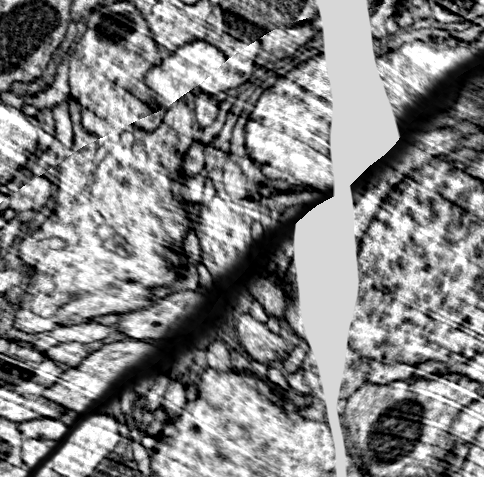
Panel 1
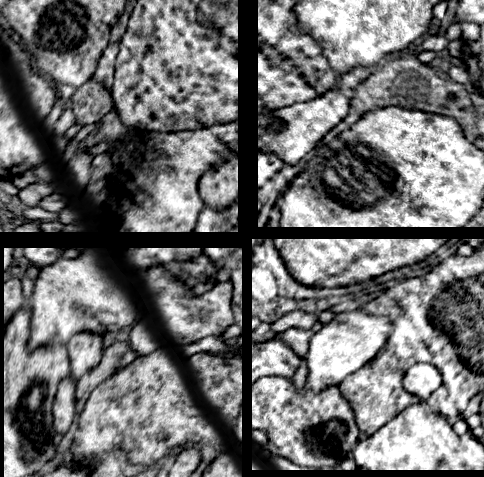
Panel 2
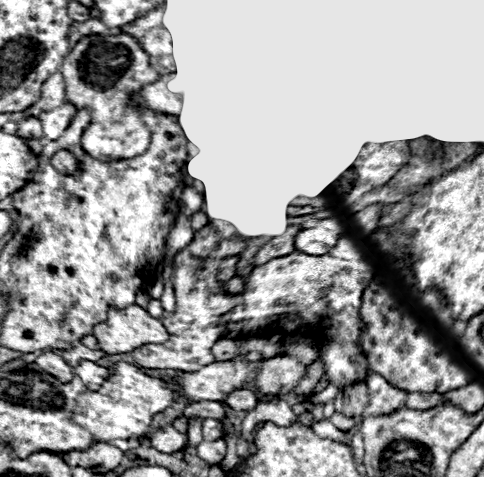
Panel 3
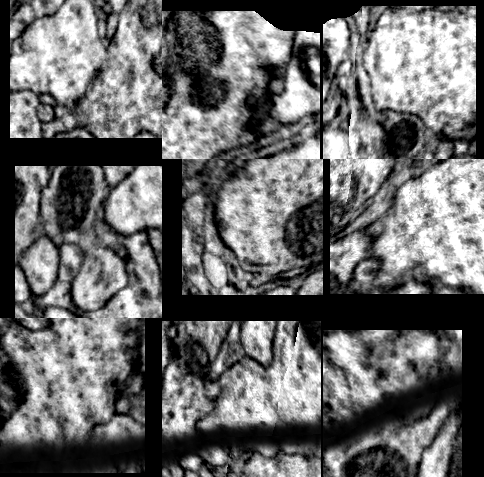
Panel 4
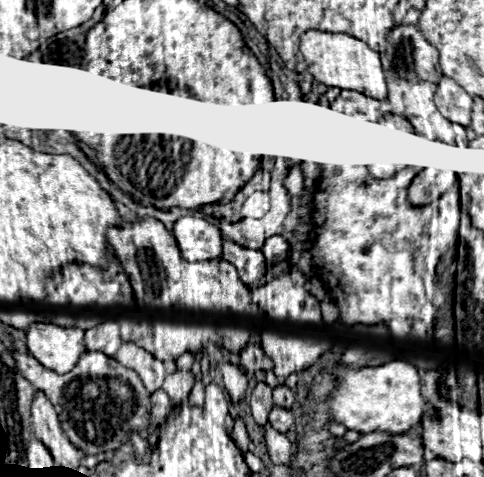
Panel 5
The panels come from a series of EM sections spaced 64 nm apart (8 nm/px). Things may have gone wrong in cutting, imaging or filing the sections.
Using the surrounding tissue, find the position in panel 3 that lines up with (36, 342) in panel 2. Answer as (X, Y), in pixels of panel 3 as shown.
(83, 416)

